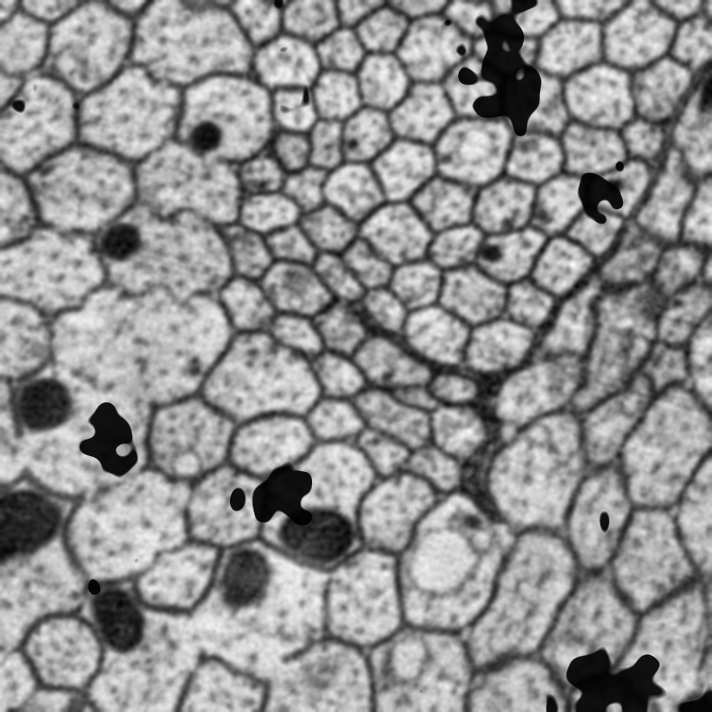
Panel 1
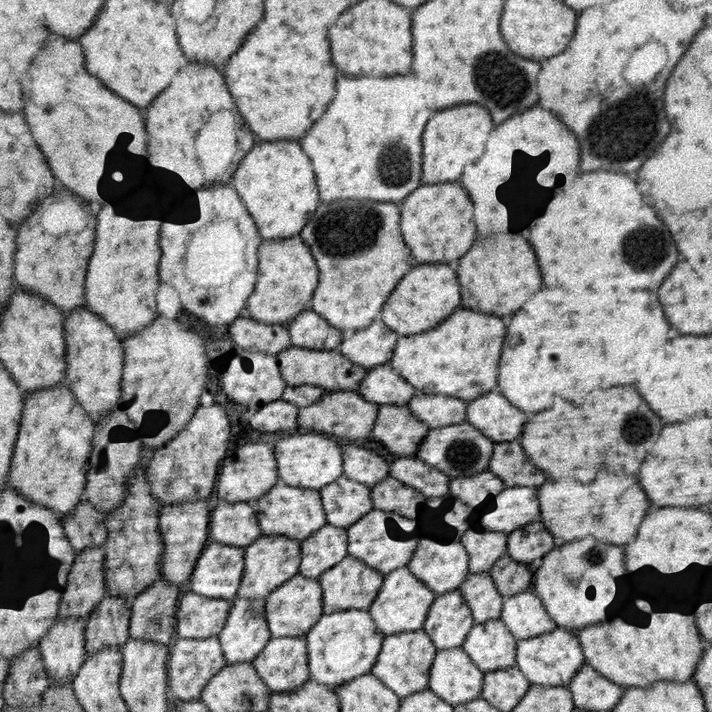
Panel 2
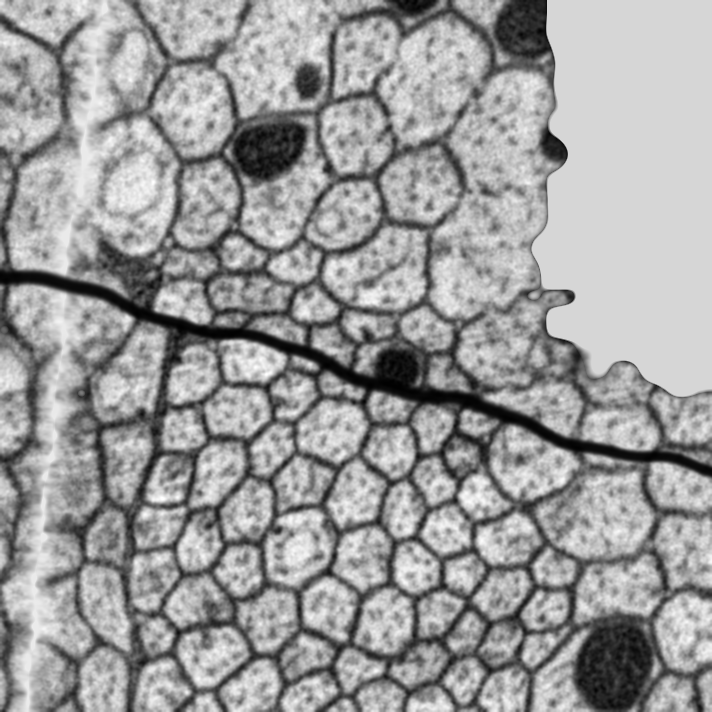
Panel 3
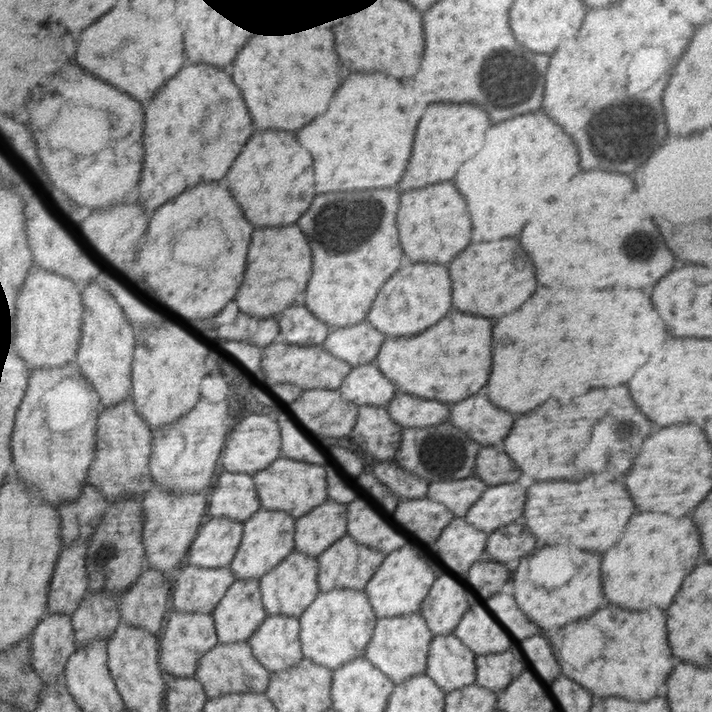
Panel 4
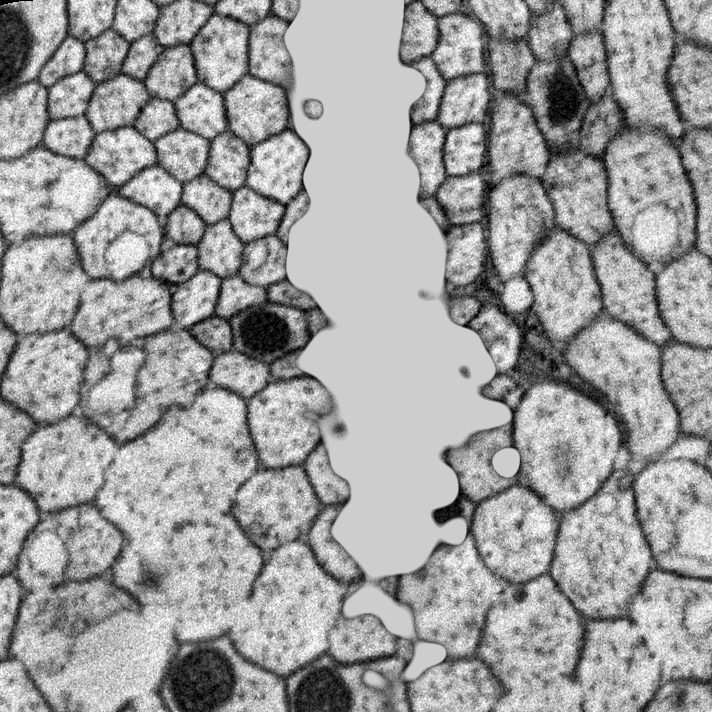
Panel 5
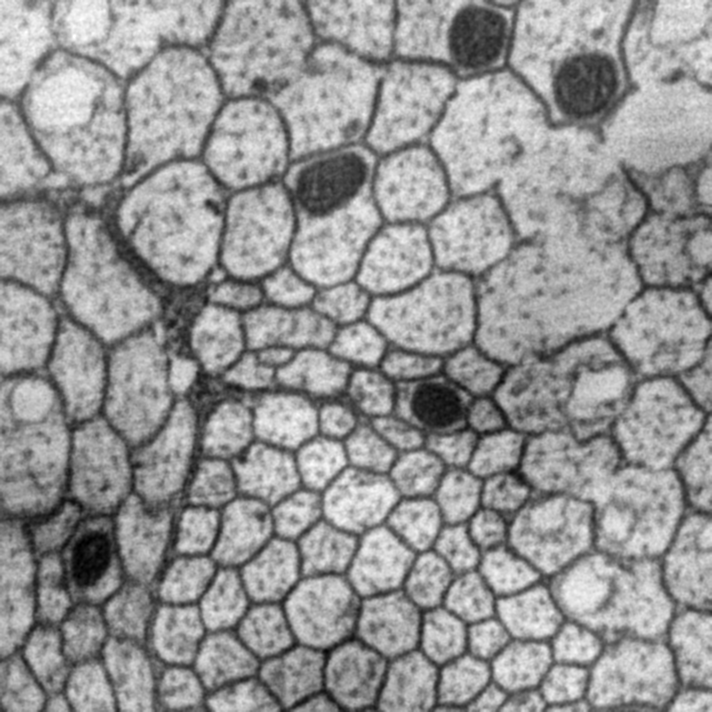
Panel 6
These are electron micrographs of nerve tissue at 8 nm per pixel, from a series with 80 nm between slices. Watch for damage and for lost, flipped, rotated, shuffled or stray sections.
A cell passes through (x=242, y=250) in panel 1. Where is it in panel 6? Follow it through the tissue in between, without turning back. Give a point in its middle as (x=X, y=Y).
(x=485, y=416)

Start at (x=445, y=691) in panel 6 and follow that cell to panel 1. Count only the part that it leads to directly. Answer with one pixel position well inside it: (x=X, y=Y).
(x=381, y=31)

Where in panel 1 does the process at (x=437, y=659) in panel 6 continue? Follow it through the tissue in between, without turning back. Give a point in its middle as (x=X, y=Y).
(x=382, y=81)

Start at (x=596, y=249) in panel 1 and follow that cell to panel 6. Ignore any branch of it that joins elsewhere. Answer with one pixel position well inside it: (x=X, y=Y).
(x=186, y=579)

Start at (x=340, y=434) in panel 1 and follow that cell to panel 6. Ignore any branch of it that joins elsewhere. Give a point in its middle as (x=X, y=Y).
(x=347, y=304)

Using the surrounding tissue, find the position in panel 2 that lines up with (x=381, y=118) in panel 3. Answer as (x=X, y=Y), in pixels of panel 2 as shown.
(x=463, y=210)

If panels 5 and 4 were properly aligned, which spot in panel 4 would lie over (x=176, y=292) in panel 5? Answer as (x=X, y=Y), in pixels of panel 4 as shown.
(x=516, y=517)

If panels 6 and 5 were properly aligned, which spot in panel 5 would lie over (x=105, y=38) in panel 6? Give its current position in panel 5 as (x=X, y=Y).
(x=681, y=598)

